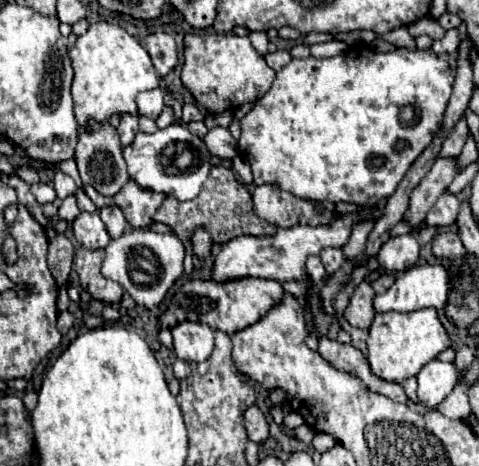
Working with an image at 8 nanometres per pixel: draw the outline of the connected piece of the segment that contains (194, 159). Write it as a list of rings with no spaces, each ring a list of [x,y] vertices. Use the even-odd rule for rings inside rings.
[[[174,122],[164,130],[156,130],[154,134],[138,132],[134,142],[124,146],[122,150],[124,150],[124,160],[128,164],[128,176],[140,188],[152,190],[152,192],[162,192],[166,196],[174,196],[180,202],[194,200],[198,196],[204,180],[208,178],[208,172],[210,172],[210,152],[206,148],[206,144],[198,136],[190,134],[188,128],[180,122]],[[172,142],[178,144],[178,148],[180,148],[180,164],[178,164],[178,170],[166,172],[166,168],[162,164],[162,152]],[[182,154],[186,154],[186,156],[182,156]]]

